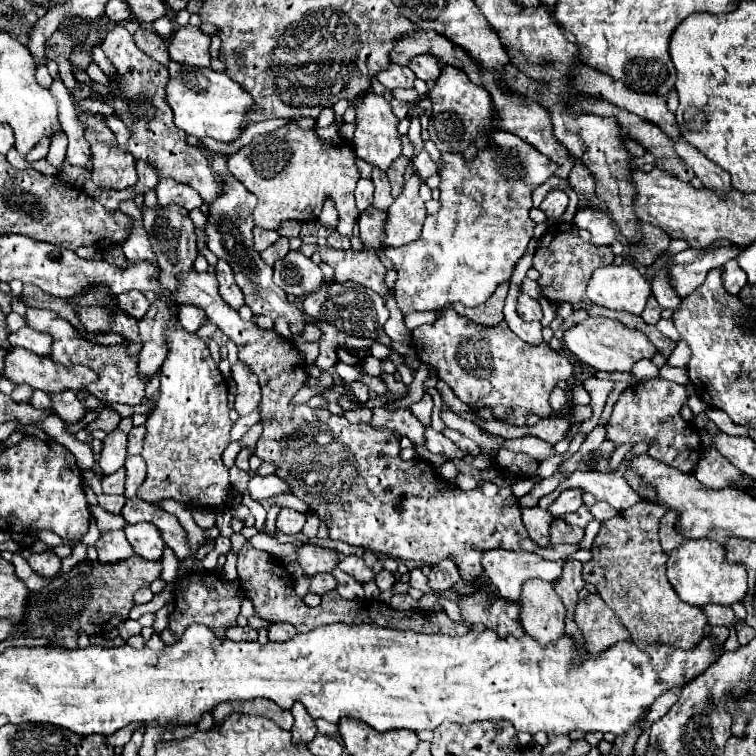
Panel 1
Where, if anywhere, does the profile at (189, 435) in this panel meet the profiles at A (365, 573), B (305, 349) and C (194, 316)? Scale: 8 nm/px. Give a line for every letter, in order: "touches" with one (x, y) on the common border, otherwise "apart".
A: apart
B: apart
C: touches (185, 330)

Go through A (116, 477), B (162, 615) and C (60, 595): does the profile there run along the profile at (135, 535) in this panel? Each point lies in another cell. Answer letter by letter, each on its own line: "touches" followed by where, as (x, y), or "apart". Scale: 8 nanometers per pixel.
A: apart
B: apart
C: touches (146, 559)

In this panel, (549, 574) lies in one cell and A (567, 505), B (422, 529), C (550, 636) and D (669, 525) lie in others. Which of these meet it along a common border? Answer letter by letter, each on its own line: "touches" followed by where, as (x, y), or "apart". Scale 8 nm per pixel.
A: apart
B: touches (503, 549)
C: touches (529, 580)
D: apart

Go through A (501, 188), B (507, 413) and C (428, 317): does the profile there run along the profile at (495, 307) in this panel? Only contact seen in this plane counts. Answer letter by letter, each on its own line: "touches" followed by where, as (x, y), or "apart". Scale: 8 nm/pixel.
A: touches (483, 302)
B: touches (471, 320)
C: apart

